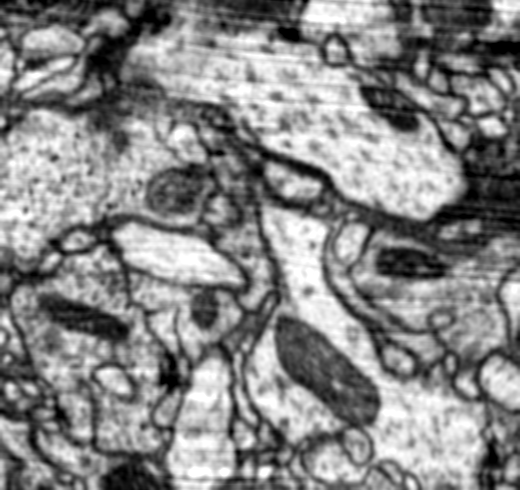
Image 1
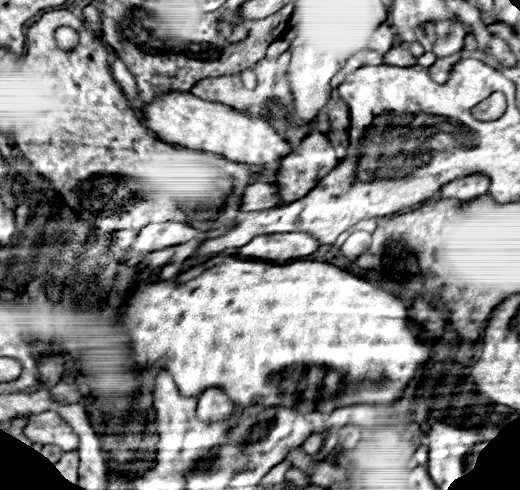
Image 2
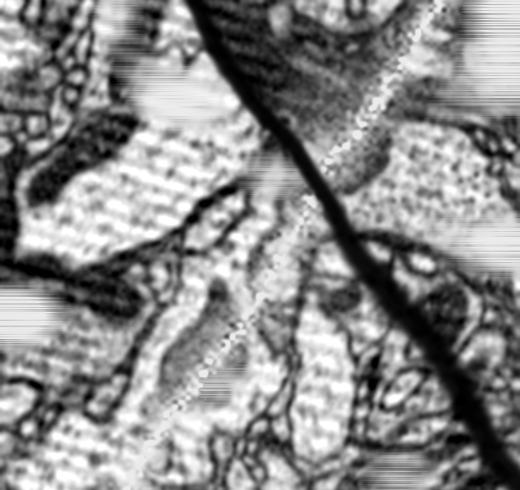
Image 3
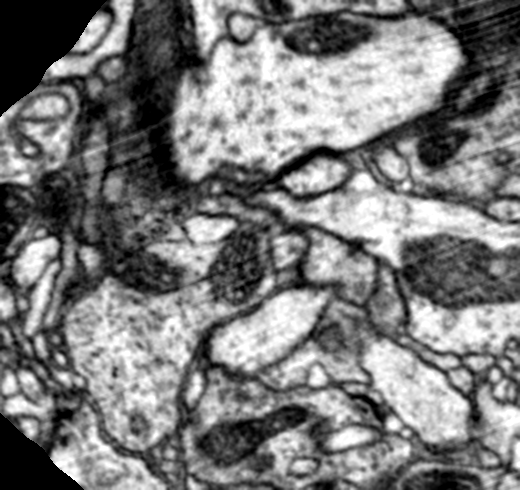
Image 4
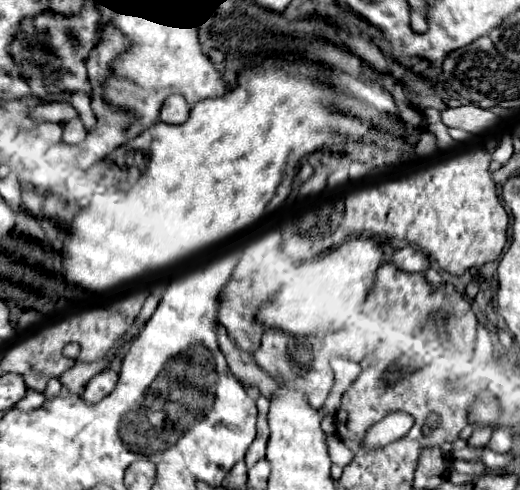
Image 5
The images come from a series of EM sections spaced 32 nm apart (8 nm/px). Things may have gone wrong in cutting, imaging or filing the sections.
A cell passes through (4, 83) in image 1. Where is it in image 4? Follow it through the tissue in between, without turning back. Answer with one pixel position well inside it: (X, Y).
(4, 299)

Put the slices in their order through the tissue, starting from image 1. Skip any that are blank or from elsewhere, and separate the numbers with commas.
1, 5, 4, 2, 3

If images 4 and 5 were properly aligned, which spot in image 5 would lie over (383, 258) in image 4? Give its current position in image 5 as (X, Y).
(215, 324)

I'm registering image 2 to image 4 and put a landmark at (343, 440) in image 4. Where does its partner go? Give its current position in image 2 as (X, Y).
(252, 8)

